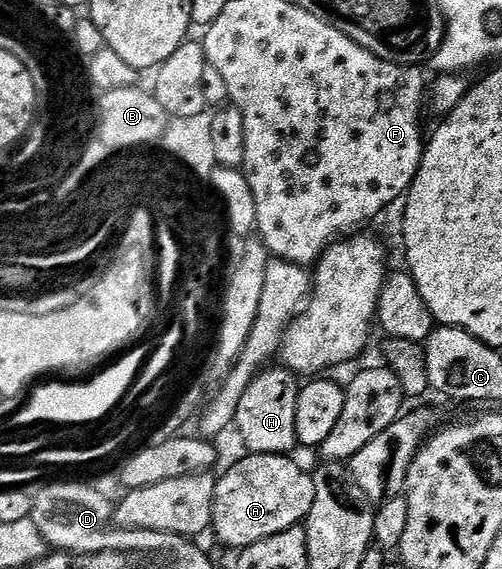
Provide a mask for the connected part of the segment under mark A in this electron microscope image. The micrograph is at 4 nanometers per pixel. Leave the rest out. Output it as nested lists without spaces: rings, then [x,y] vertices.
[[[248,454],[234,468],[216,478],[210,530],[213,535],[216,533],[222,545],[239,552],[250,544],[258,544],[258,540],[266,540],[266,536],[278,536],[278,532],[286,532],[286,528],[299,526],[307,519],[310,507],[314,505],[314,480],[294,459],[287,454]]]

